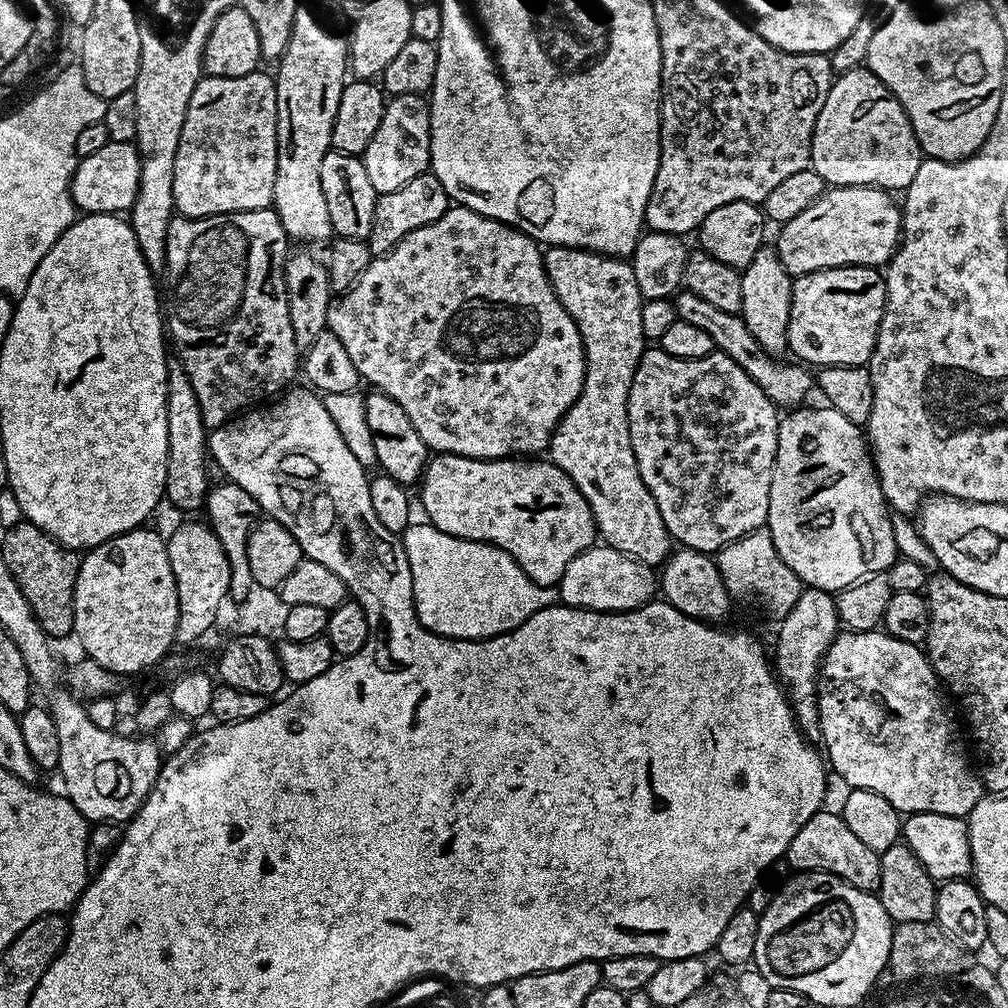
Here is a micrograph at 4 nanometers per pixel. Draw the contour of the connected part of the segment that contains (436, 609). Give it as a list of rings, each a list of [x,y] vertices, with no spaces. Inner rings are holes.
[[[427,522],[416,523],[409,523],[407,530],[402,533],[402,539],[412,571],[412,597],[416,603],[416,616],[422,622],[422,626],[430,629],[434,634],[449,636],[451,640],[489,640],[491,636],[497,636],[503,632],[512,632],[518,626],[522,626],[522,622],[526,622],[526,618],[530,618],[538,610],[550,608],[557,603],[558,592],[555,587],[547,588],[534,583],[522,570],[522,566],[518,566],[518,562],[514,562],[514,558],[510,558],[510,554],[506,554],[501,548],[496,548],[493,544],[483,544],[480,540],[463,540],[457,536],[451,536]]]

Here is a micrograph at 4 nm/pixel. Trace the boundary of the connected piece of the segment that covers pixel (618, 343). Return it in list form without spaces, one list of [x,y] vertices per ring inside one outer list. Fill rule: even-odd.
[[[549,247],[544,252],[544,269],[556,299],[566,306],[570,318],[578,326],[584,348],[584,382],[578,398],[570,410],[561,418],[552,433],[548,447],[551,463],[558,465],[575,482],[579,492],[587,500],[594,514],[597,533],[609,548],[625,552],[643,564],[663,565],[674,551],[674,541],[658,514],[658,506],[646,490],[641,475],[638,474],[637,459],[630,444],[628,395],[638,366],[644,353],[646,341],[642,334],[642,306],[645,299],[638,290],[634,270],[627,259],[602,256],[598,252],[588,252],[584,248]]]

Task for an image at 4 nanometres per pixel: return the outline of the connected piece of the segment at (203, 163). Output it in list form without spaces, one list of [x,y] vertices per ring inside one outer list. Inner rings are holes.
[[[263,70],[238,78],[201,75],[190,94],[174,158],[172,198],[181,217],[193,220],[272,207],[276,173],[276,82]]]

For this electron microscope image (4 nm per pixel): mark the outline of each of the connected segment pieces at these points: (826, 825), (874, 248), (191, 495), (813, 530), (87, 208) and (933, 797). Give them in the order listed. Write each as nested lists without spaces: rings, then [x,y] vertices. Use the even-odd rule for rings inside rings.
[[[821,810],[794,834],[794,842],[790,842],[786,853],[786,861],[797,873],[801,872],[829,872],[839,880],[844,880],[863,892],[879,893],[882,882],[882,866],[880,853],[875,852],[861,842],[846,826],[843,815],[836,816],[829,810]]]
[[[829,187],[806,206],[802,214],[779,225],[774,251],[792,277],[804,276],[823,268],[845,268],[853,264],[879,269],[887,265],[902,235],[902,208],[882,188]]]
[[[179,359],[168,361],[168,381],[166,382],[166,434],[168,435],[168,461],[166,462],[166,486],[164,494],[167,503],[181,508],[184,512],[192,512],[195,508],[203,509],[208,499],[210,485],[206,480],[206,466],[210,459],[208,450],[209,429],[204,427],[202,412],[198,406],[198,398],[194,395],[194,388],[190,386],[190,378],[186,370],[180,365]]]
[[[821,406],[821,408],[808,407],[797,407],[795,410],[789,411],[781,419],[780,429],[778,430],[778,450],[776,451],[776,461],[774,462],[774,474],[770,482],[770,510],[768,511],[768,523],[766,526],[774,538],[774,546],[782,558],[782,562],[786,562],[786,566],[790,566],[790,570],[794,570],[794,574],[798,574],[798,578],[805,586],[835,594],[841,592],[846,586],[858,582],[863,576],[869,576],[875,572],[887,572],[890,565],[898,559],[896,532],[892,529],[891,518],[893,519],[893,517],[890,515],[888,502],[882,494],[880,477],[876,474],[876,466],[872,458],[870,445],[861,425],[850,422],[850,418],[846,418],[846,414],[838,414],[838,410],[833,408],[827,406]]]
[[[109,140],[102,150],[95,154],[79,157],[72,179],[68,181],[68,192],[72,202],[81,213],[110,212],[124,214],[132,207],[138,192],[140,181],[140,156],[136,152],[135,143]]]
[[[844,630],[837,634],[820,664],[818,678],[820,740],[831,771],[835,775],[837,772],[849,789],[865,788],[882,794],[901,814],[933,812],[967,818],[986,795],[986,789],[981,777],[972,773],[967,758],[956,749],[941,684],[928,661],[927,651],[919,644],[902,642],[883,630]]]

